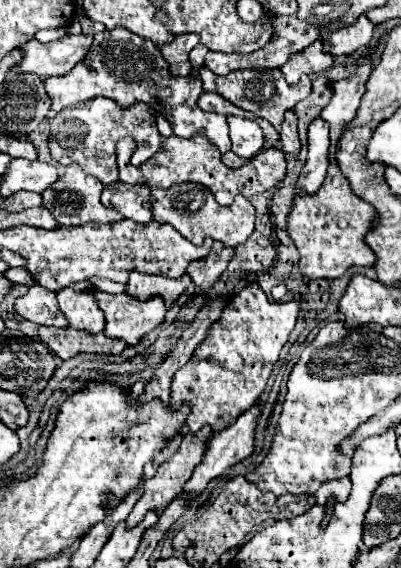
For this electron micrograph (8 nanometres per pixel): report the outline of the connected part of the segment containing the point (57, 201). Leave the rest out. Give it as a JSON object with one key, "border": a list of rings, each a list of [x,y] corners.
{"border":[[[69,165],[63,173],[61,179],[57,179],[57,183],[53,183],[51,187],[47,187],[41,195],[43,195],[43,207],[51,211],[51,215],[57,219],[59,225],[83,225],[83,223],[115,223],[119,219],[123,219],[123,215],[117,215],[117,211],[107,209],[101,205],[99,197],[101,197],[101,189],[103,183],[99,179],[95,179],[93,175],[85,175],[81,171],[81,167],[77,165]]]}

